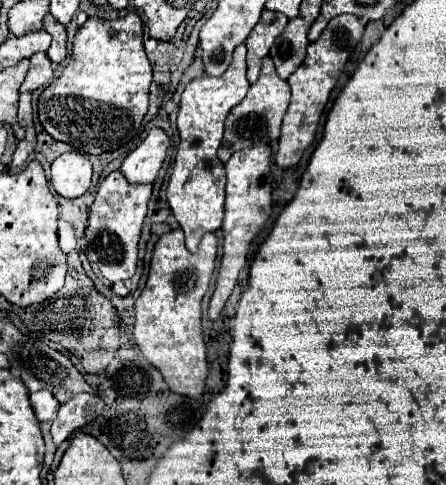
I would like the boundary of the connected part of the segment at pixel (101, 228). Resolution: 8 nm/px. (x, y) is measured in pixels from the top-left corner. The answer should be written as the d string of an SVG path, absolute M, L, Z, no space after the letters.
M116 170L104 178L98 188L96 200L88 214L86 242L88 242L88 260L108 282L126 280L136 272L138 262L138 240L142 222L146 218L146 206L152 194L150 184L128 184L126 178Z

